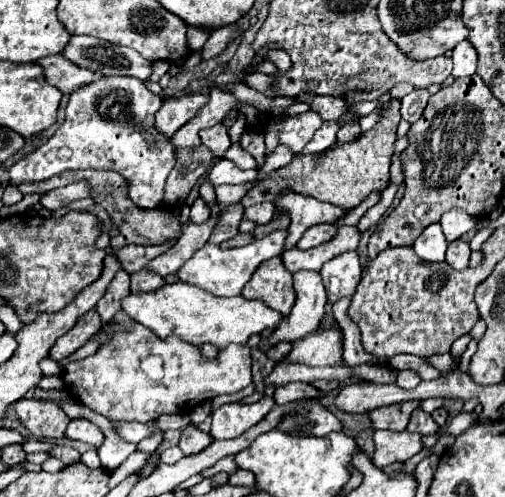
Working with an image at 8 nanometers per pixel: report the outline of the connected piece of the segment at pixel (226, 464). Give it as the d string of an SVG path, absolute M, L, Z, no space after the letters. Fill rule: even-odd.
M226 456L226 458L222 458L222 460L218 460L214 466L210 466L210 468L206 468L206 470L202 470L200 474L202 474L202 478L212 478L214 474L218 474L218 472L226 472L226 474L232 474L232 472L236 472L238 468L234 466L234 456Z

